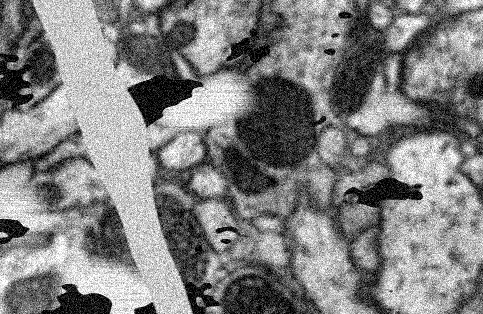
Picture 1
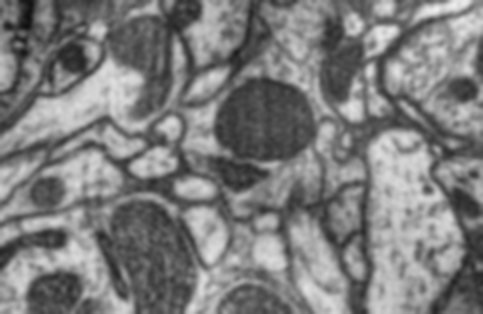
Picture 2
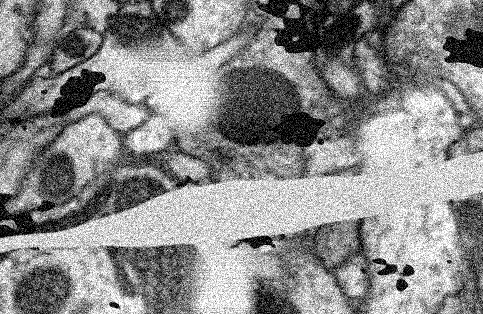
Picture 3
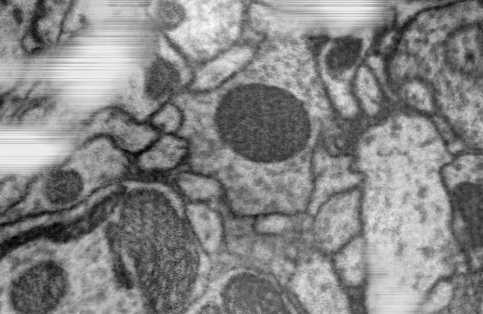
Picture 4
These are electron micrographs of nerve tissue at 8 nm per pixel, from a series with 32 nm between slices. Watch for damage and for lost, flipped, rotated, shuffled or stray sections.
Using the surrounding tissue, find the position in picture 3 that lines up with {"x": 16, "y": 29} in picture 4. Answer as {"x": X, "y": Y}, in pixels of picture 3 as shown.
{"x": 18, "y": 24}

